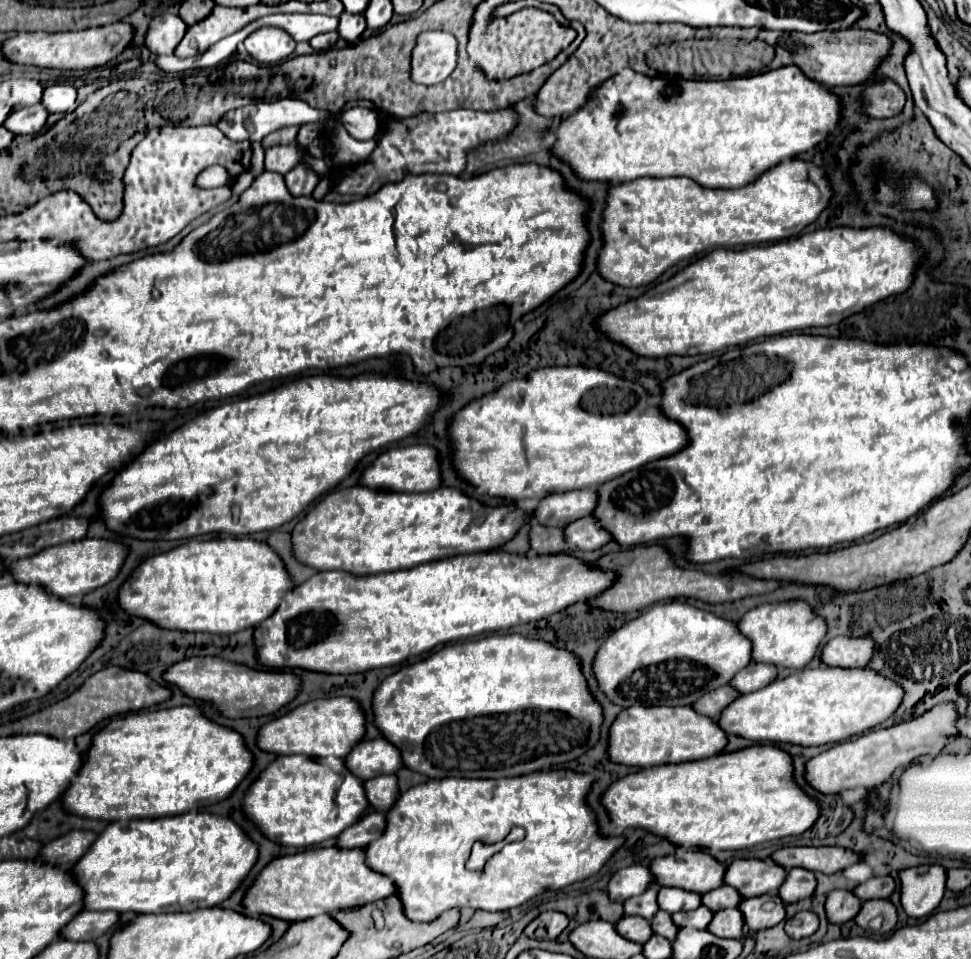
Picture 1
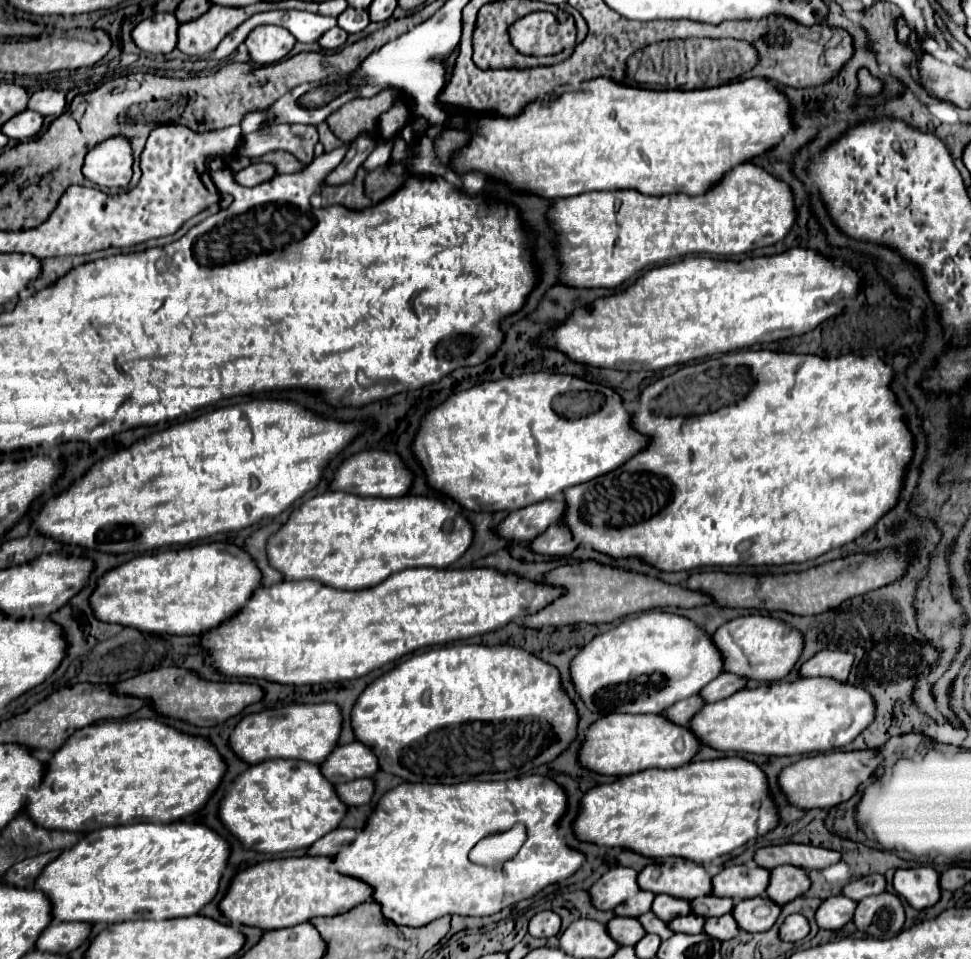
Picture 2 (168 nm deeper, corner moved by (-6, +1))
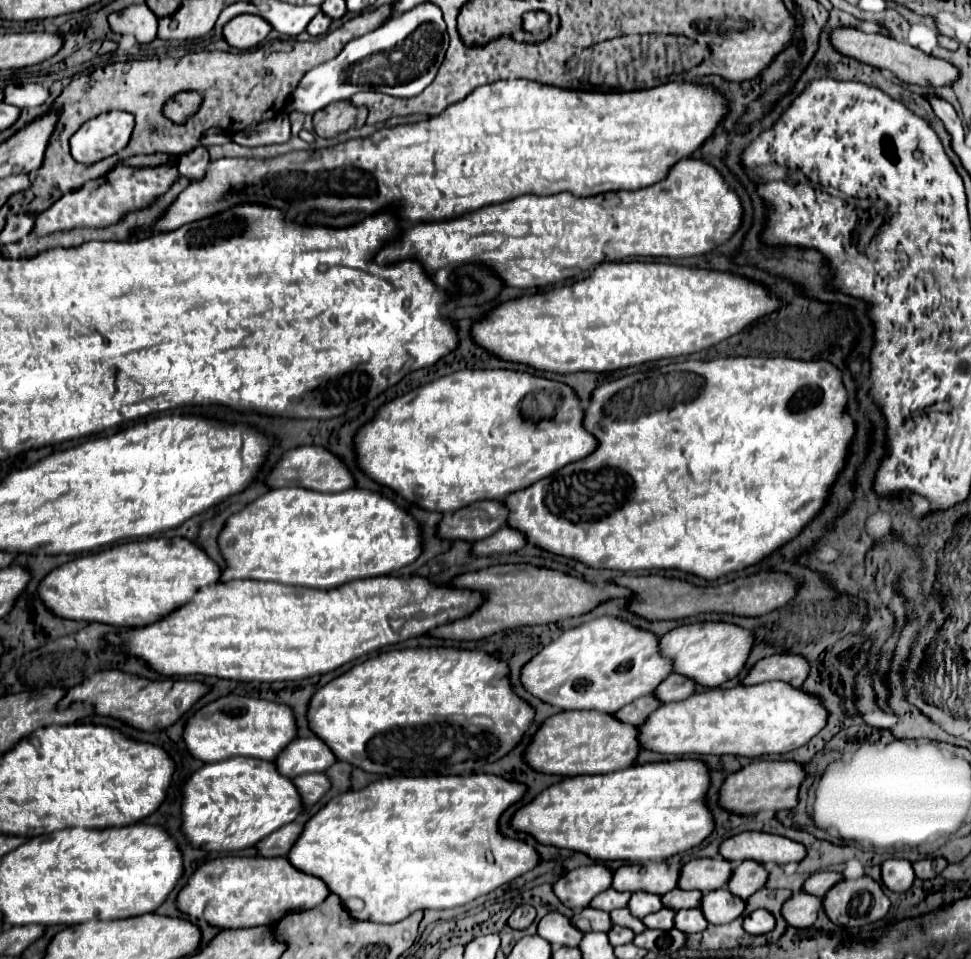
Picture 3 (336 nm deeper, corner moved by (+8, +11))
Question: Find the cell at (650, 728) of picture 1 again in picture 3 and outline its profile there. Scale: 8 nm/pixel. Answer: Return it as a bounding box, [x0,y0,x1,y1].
[524,711,640,777]

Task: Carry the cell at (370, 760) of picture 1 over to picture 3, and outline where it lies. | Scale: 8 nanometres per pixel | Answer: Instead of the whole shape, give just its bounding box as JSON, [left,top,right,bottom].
[276,737,336,777]

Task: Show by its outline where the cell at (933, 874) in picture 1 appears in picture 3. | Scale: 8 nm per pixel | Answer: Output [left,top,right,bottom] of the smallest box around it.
[882,859,916,893]

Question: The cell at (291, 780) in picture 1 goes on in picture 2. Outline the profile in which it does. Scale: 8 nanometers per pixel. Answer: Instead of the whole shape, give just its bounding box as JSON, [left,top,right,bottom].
[218,759,348,853]

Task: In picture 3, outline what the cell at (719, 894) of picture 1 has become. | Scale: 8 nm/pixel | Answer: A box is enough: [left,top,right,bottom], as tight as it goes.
[662,889,702,909]

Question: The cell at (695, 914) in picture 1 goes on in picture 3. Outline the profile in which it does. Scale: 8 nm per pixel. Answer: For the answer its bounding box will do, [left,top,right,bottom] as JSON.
[642,907,676,931]

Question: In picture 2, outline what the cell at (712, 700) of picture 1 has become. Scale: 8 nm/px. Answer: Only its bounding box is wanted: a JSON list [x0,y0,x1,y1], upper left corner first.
[660,695,704,725]

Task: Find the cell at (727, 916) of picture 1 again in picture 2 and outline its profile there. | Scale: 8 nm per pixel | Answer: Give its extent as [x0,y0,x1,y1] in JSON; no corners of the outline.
[704,915,738,941]

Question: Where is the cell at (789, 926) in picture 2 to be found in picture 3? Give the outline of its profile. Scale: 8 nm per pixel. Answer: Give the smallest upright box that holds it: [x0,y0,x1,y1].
[744,909,776,935]

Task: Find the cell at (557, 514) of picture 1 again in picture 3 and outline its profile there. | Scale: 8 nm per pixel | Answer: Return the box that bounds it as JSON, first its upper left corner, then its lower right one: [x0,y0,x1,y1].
[438,501,508,541]

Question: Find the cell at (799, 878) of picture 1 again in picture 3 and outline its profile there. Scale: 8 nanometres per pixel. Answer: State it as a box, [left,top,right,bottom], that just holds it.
[728,861,768,899]

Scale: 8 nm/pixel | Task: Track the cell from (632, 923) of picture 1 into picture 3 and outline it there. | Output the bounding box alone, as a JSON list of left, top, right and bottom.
[572,907,612,933]

